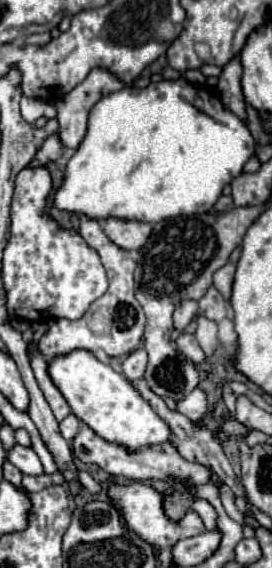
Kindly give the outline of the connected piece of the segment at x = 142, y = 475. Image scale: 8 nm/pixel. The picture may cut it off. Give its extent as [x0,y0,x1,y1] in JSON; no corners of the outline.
[73,424,209,486]

